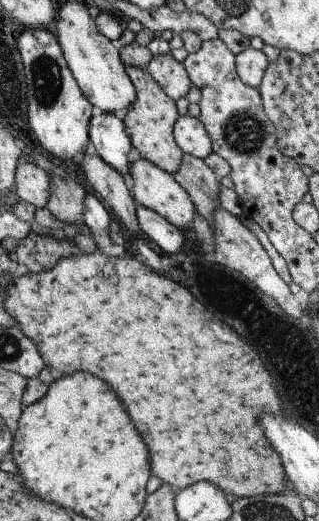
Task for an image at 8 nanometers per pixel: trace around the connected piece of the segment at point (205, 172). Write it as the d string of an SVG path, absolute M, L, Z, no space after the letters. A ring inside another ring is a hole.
M184 154L181 167L172 177L189 193L197 212L207 220L209 225L215 225L213 213L217 207L222 207L219 199L221 185L205 161Z

